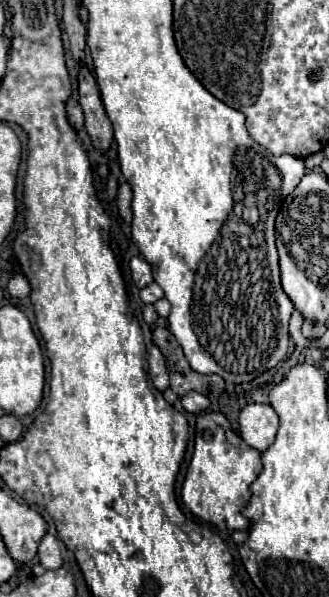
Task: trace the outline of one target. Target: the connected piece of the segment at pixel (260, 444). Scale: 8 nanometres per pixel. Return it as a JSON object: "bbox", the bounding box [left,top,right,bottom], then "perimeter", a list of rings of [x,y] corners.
{"bbox":[239,404,279,452],"perimeter":[[[247,404],[239,414],[239,432],[245,444],[265,452],[273,442],[279,426],[279,416],[267,404]]]}

